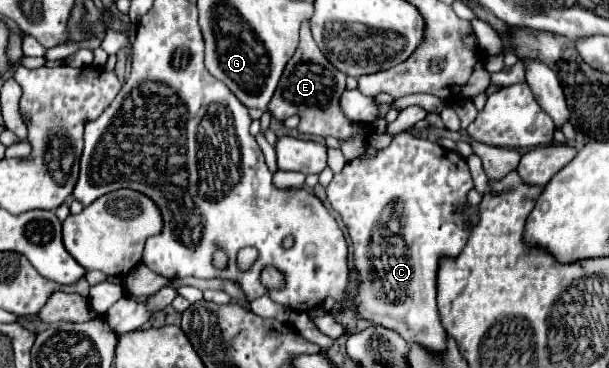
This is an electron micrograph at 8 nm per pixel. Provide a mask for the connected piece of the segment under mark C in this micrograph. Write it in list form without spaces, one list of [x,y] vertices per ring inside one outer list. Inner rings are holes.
[[[406,131],[404,133],[398,133],[394,137],[394,141],[386,149],[382,149],[376,155],[370,155],[370,157],[358,157],[354,161],[348,161],[344,165],[344,169],[338,175],[334,175],[334,179],[326,187],[326,195],[328,195],[328,201],[332,203],[332,207],[340,213],[342,221],[346,223],[348,235],[350,235],[350,239],[354,243],[356,269],[360,271],[360,295],[356,299],[356,305],[358,305],[358,311],[360,311],[362,319],[372,321],[376,325],[384,325],[388,329],[394,329],[404,339],[418,341],[418,343],[422,343],[430,351],[440,351],[440,349],[446,347],[446,331],[444,331],[444,327],[440,323],[438,309],[436,309],[436,271],[438,271],[438,259],[442,255],[456,257],[462,251],[462,247],[464,247],[464,241],[468,237],[468,229],[464,229],[464,221],[456,213],[456,209],[458,209],[458,205],[466,205],[466,195],[468,195],[468,191],[472,187],[474,187],[474,183],[472,183],[472,177],[470,177],[470,171],[468,171],[468,165],[466,165],[466,159],[464,157],[460,157],[456,151],[450,151],[450,149],[440,147],[438,143],[432,143],[432,141],[426,141],[426,139],[418,139],[418,137],[414,137],[414,135],[406,133]]]

